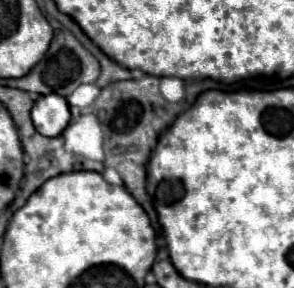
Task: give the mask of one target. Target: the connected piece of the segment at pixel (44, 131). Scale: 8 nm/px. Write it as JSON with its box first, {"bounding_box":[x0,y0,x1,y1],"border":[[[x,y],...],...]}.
{"bounding_box":[32,93,70,137],"border":[[[56,93],[42,95],[32,107],[32,123],[36,131],[46,137],[58,137],[70,123],[68,101]]]}

